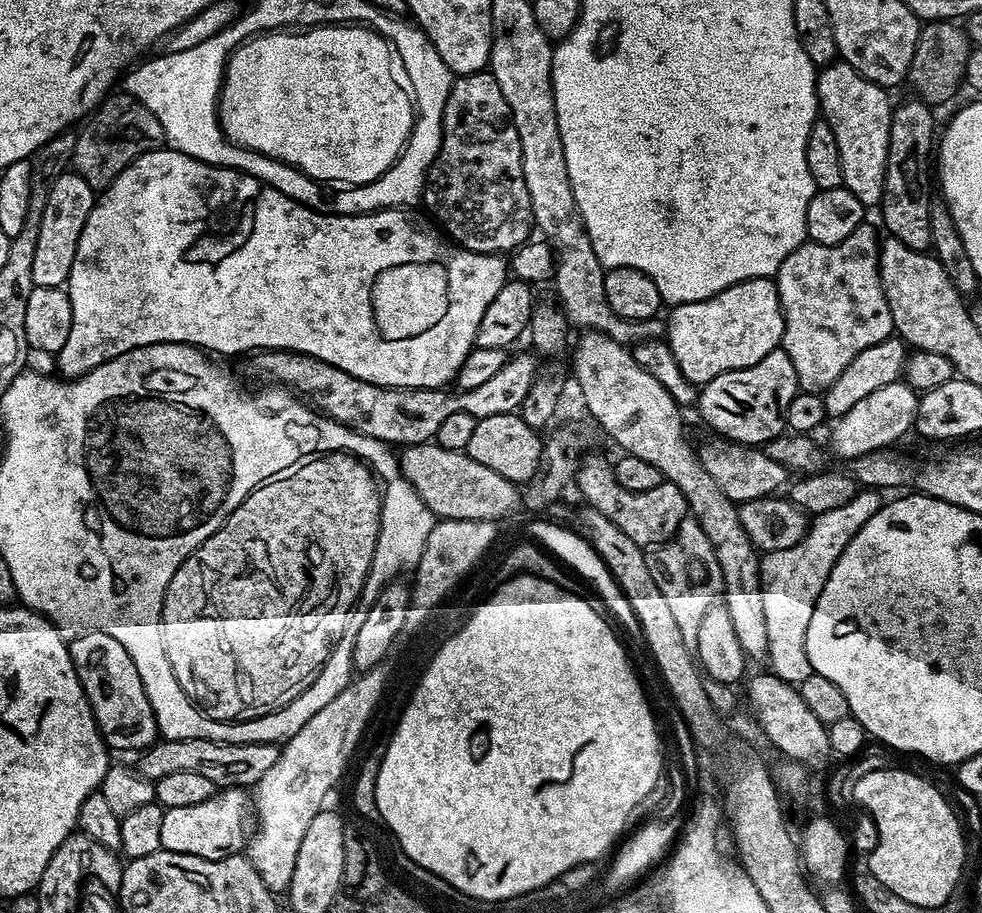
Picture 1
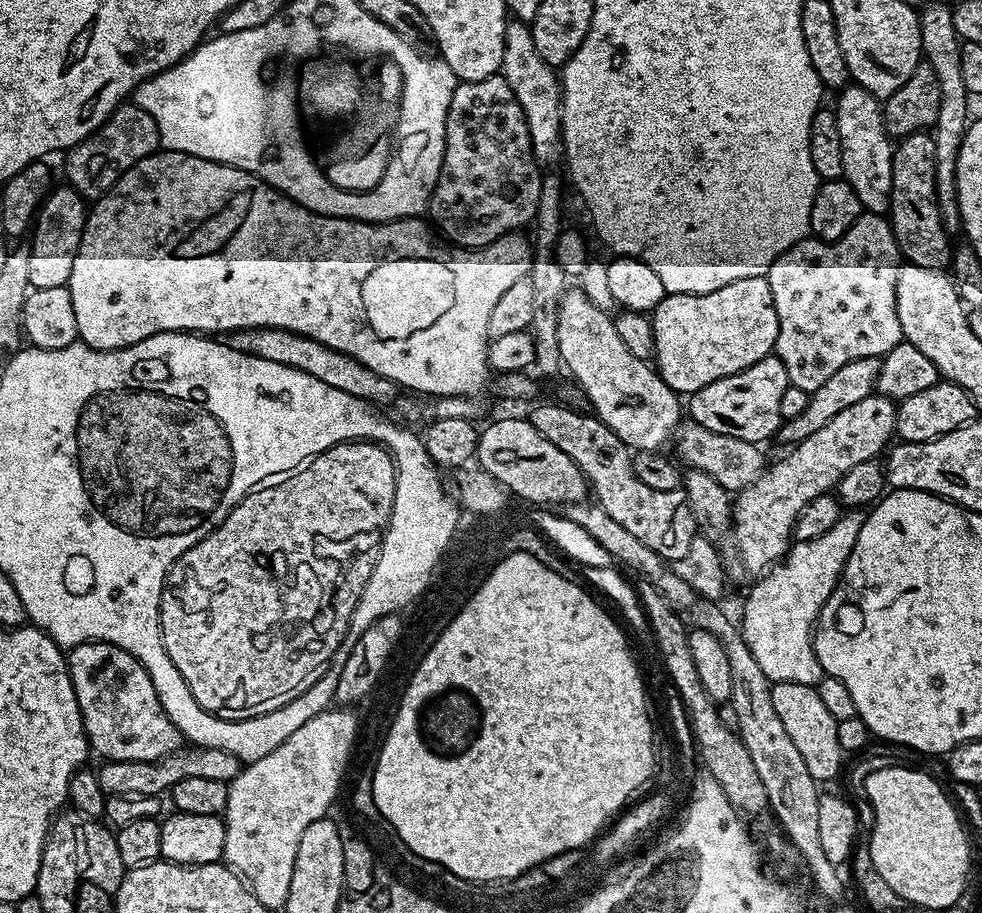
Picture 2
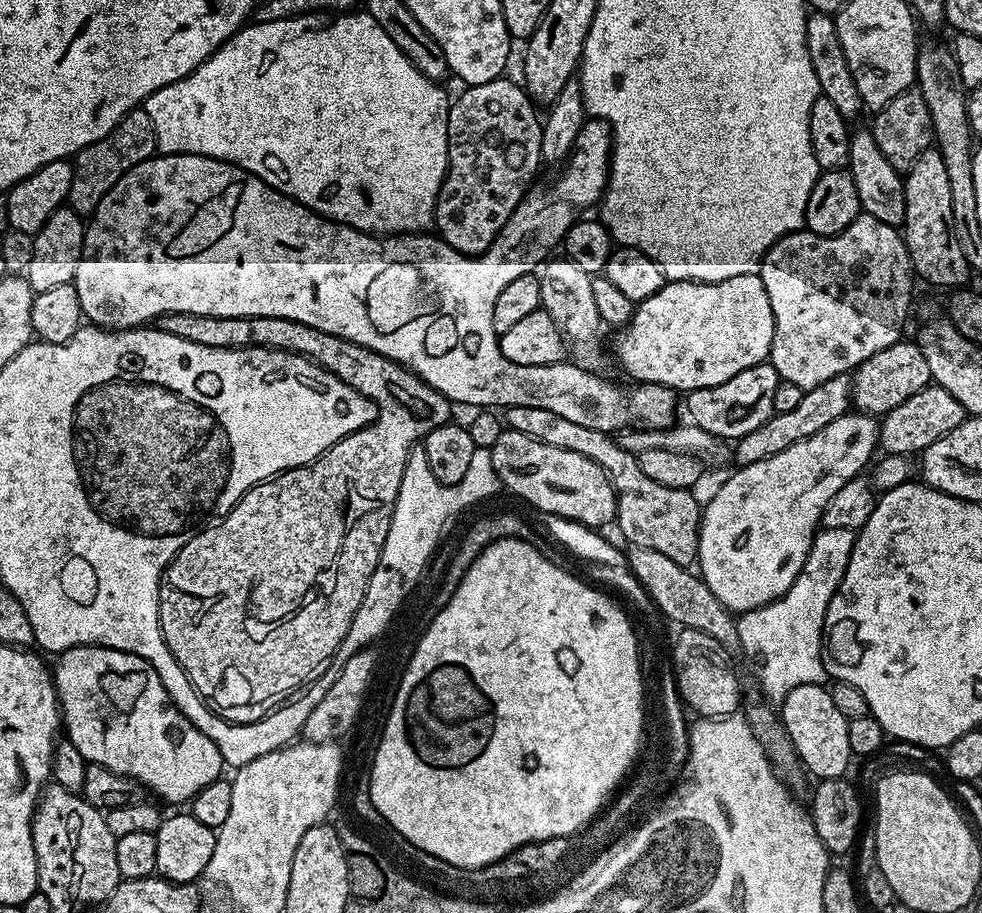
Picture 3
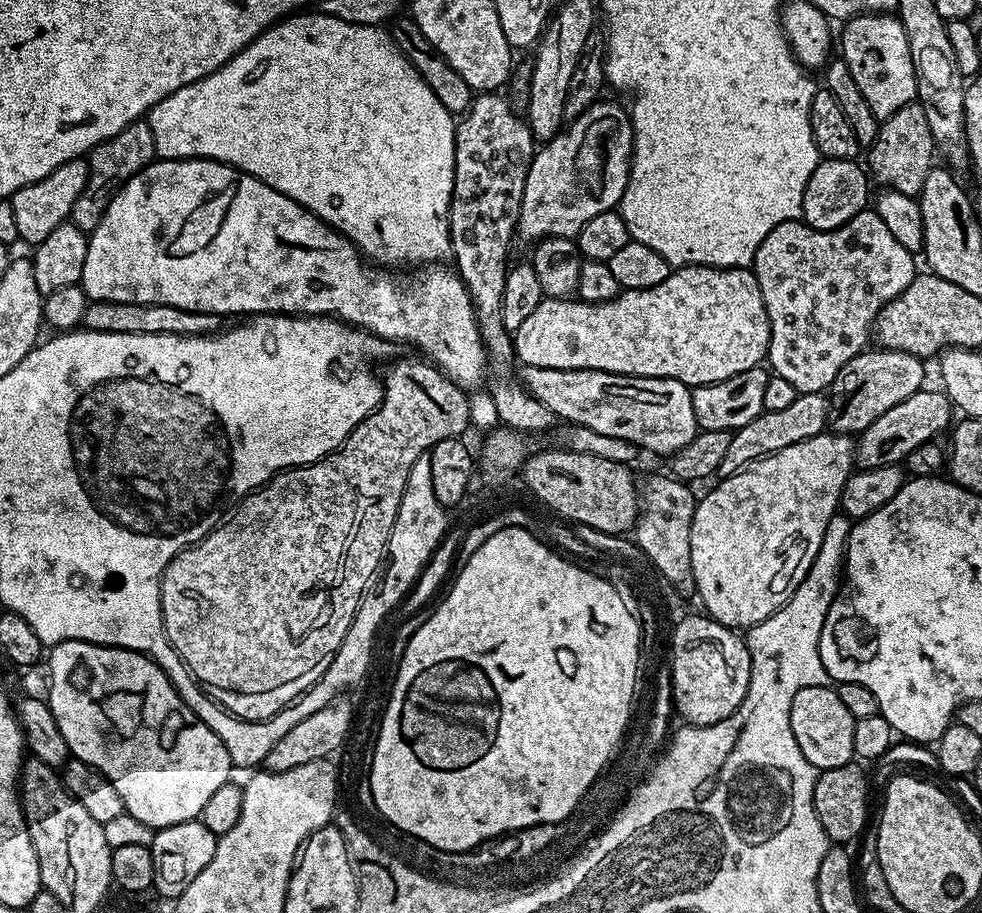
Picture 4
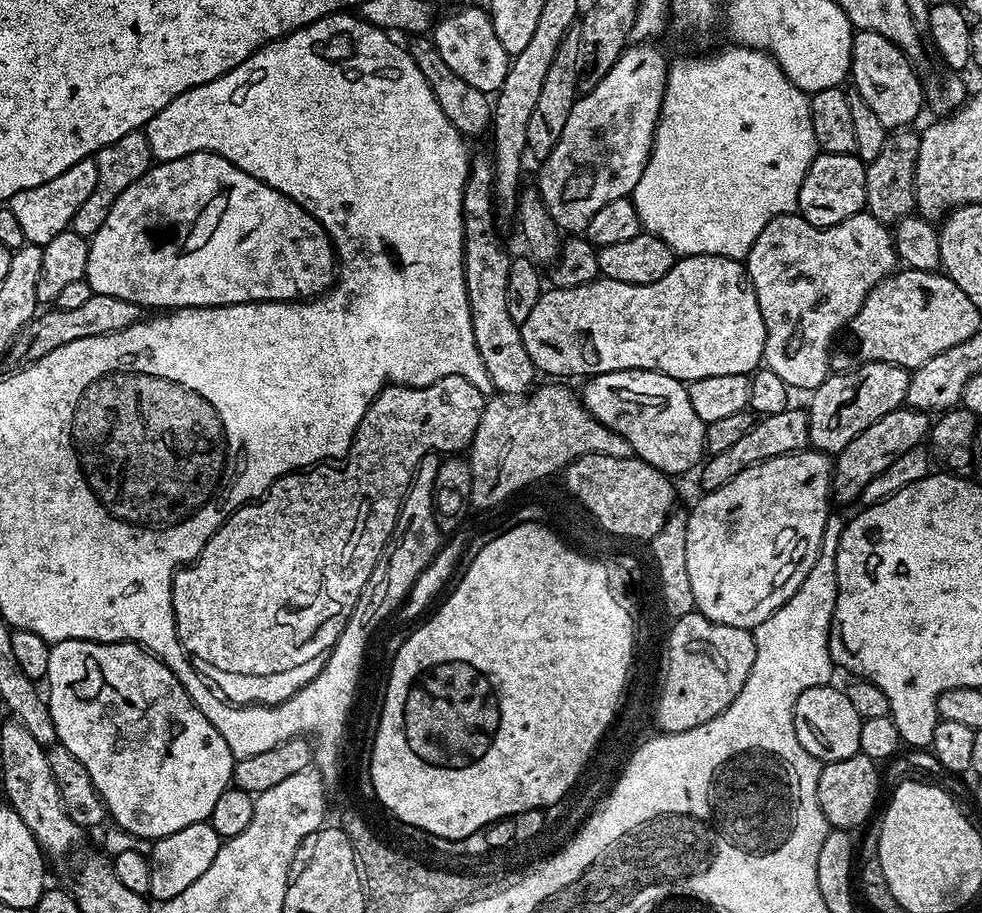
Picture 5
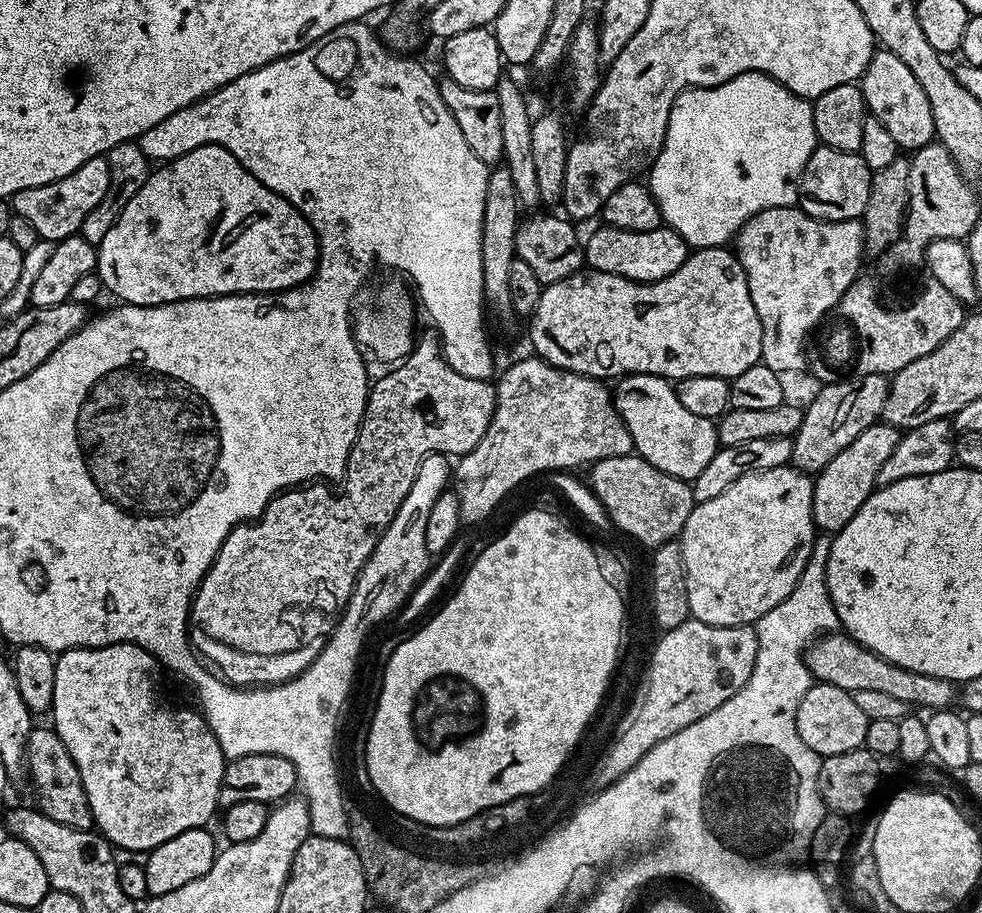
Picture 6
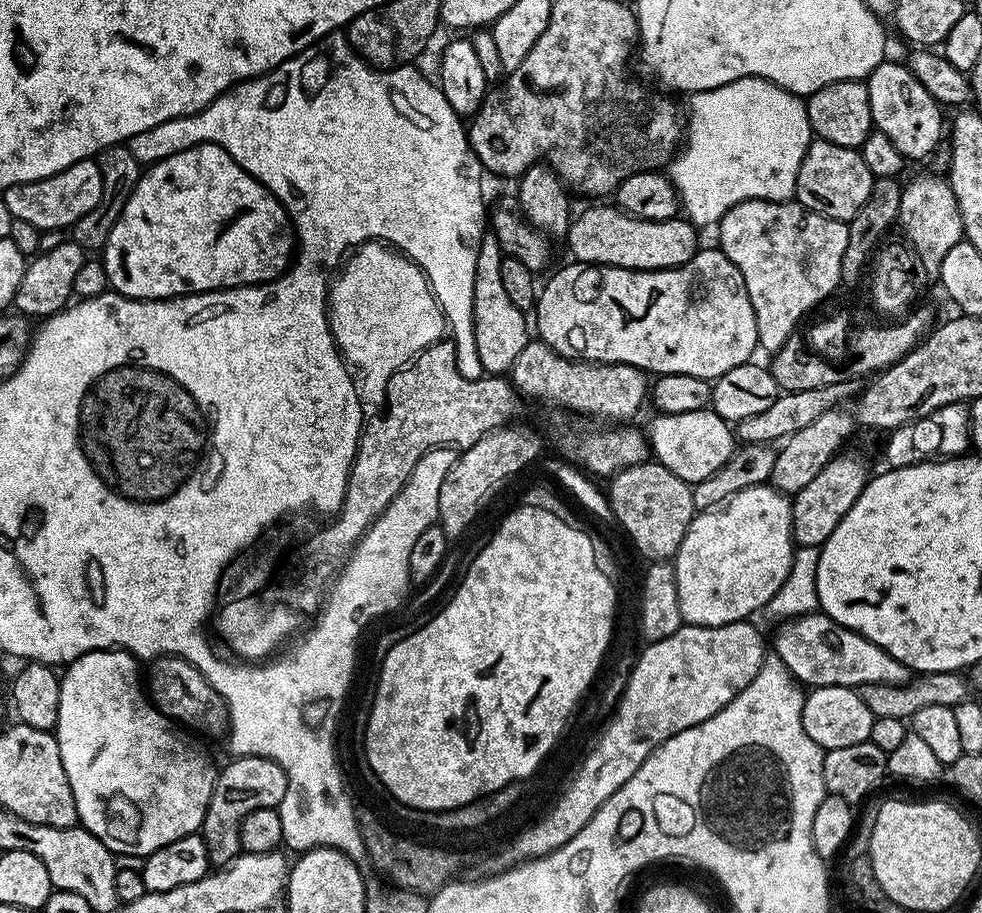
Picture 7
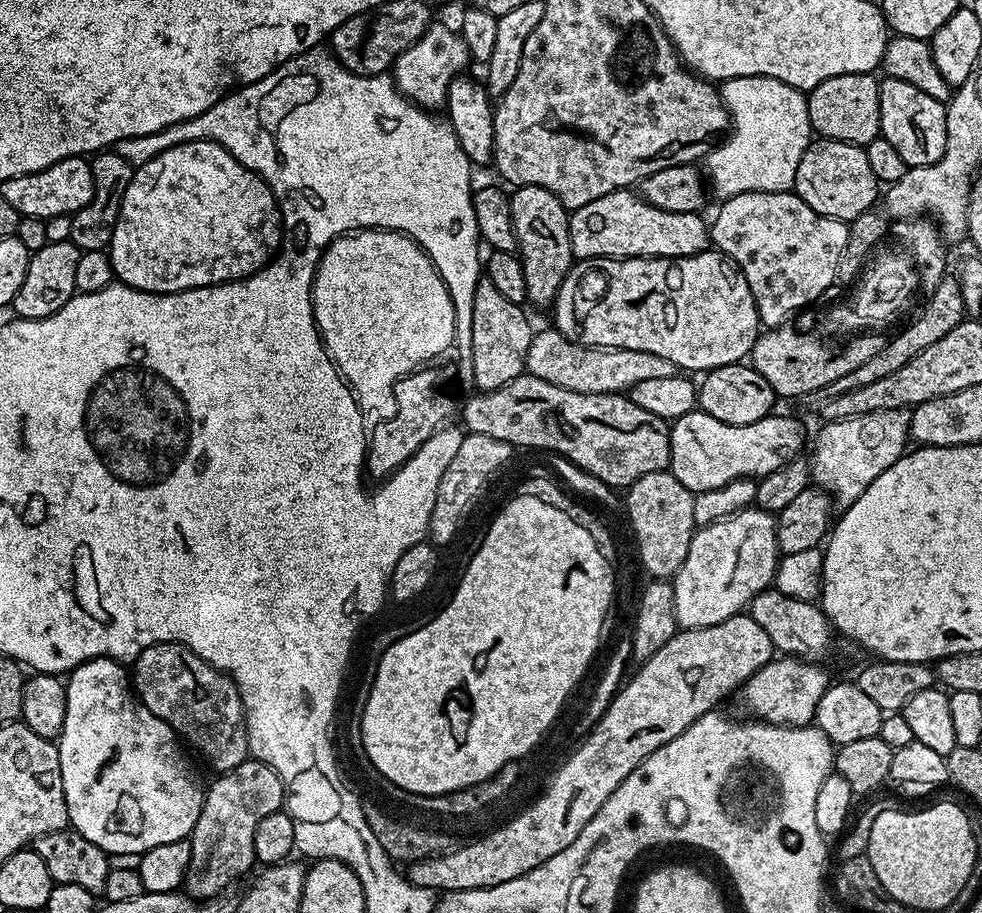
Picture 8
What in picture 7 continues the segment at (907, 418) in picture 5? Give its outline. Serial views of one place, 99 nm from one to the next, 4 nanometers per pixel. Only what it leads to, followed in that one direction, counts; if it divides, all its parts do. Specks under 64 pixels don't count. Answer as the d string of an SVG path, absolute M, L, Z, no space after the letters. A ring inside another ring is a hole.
M844 455L833 456L832 461L822 466L822 470L818 470L818 475L807 486L802 486L802 490L795 493L792 500L792 538L799 547L819 548L824 544L826 538L834 534L838 522L846 518L850 506L858 502L868 484L870 471L867 462L860 456Z

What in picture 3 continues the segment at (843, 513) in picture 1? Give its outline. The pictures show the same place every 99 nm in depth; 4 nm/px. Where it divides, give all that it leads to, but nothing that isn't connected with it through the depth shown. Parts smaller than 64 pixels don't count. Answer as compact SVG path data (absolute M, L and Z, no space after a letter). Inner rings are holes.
M820 528L816 537L812 539L810 554L790 590L782 594L774 602L770 602L761 608L755 608L743 613L736 621L738 638L742 652L748 655L750 663L756 667L755 683L760 685L760 691L764 693L764 699L768 702L779 702L794 690L794 686L806 686L807 684L827 685L830 677L824 668L824 619L826 610L843 582L846 574L846 566L850 562L850 554L854 550L856 533L850 530L830 530Z

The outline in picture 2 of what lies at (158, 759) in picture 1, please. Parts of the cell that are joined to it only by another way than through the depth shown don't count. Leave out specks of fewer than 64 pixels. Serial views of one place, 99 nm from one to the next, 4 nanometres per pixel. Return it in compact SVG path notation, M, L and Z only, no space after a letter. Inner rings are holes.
M188 746L179 752L171 752L160 760L110 760L101 765L96 777L105 796L160 798L171 793L173 786L182 782L182 778L214 778L214 782L228 784L240 772L242 762L234 758L234 754L226 754L226 750Z

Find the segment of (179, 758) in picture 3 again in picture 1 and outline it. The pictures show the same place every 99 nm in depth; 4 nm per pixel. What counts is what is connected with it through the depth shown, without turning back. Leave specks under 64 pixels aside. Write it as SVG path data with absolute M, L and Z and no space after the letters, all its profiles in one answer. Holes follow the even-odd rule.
M84 632L71 637L68 653L92 707L100 735L109 749L121 748L136 754L151 748L158 739L154 710L150 710L144 679L138 674L138 666L134 666L130 654L126 654L126 646L110 638L110 634Z

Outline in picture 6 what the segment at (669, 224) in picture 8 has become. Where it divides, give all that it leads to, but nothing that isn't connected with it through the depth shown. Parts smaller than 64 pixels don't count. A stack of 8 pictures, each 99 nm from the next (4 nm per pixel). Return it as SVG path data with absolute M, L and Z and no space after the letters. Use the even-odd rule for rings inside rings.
M600 226L597 232L586 236L583 245L584 258L589 269L606 274L618 274L622 278L637 280L643 284L674 274L674 270L678 270L678 266L682 266L682 262L686 262L690 255L689 244L667 226L641 232Z

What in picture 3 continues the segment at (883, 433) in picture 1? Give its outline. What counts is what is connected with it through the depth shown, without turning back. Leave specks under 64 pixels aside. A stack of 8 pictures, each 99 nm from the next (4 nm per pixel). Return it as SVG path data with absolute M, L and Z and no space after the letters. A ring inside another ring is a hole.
M849 410L844 415L834 418L834 422L830 422L830 426L822 426L822 430L818 430L818 434L810 434L810 438L802 438L802 442L794 442L794 446L786 446L786 450L782 450L782 454L774 454L762 462L737 467L735 469L737 472L709 498L708 504L706 500L700 518L698 575L701 580L706 582L706 586L710 586L714 598L718 598L718 602L722 602L722 606L726 606L728 611L733 614L743 614L774 602L782 594L786 594L786 590L790 590L790 586L794 586L794 582L810 554L812 539L816 537L820 528L822 510L826 506L826 502L830 502L830 498L834 498L834 494L838 494L838 490L842 490L842 486L846 486L846 482L850 482L850 478L861 475L869 467L870 461L873 459L872 451L877 451L879 438L880 425L875 415Z

